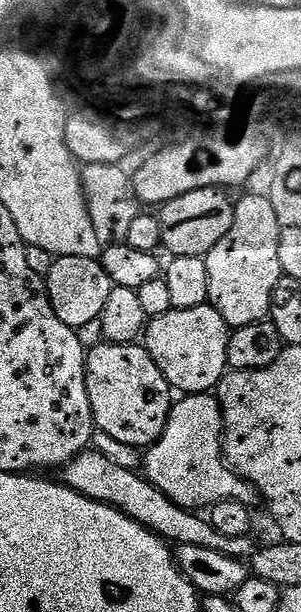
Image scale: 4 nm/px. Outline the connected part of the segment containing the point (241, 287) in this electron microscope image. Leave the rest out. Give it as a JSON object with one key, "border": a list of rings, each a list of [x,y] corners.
{"border":[[[266,193],[247,194],[235,202],[233,224],[229,232],[217,240],[213,249],[205,255],[209,268],[209,302],[227,321],[228,327],[238,328],[245,324],[262,322],[270,315],[273,292],[277,284],[285,277],[281,264],[281,248],[279,247],[279,225],[277,212],[273,212],[273,204]]]}

